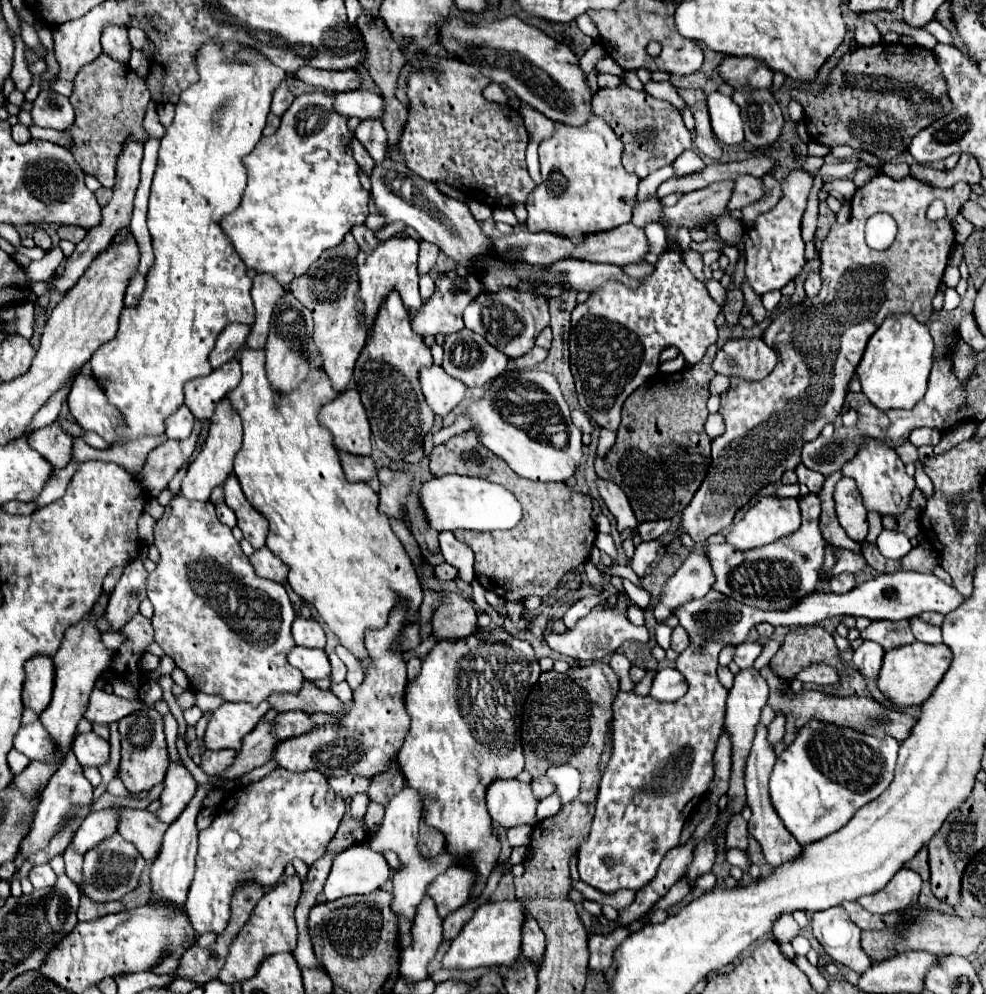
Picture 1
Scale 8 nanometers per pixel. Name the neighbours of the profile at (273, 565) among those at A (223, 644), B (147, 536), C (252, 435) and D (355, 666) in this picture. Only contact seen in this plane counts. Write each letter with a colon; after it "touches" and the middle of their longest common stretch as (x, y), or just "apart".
A: touches (262, 576)
B: apart
C: touches (279, 560)
D: apart

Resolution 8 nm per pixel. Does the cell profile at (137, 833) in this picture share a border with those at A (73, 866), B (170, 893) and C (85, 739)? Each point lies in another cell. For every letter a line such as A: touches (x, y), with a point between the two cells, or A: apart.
A: apart
B: touches (160, 842)
C: apart

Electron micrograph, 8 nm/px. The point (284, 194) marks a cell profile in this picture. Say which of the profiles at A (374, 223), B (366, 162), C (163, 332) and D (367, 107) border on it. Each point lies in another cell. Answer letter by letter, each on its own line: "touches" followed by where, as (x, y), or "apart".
A: touches (368, 209)
B: touches (352, 152)
C: touches (238, 205)
D: touches (335, 109)

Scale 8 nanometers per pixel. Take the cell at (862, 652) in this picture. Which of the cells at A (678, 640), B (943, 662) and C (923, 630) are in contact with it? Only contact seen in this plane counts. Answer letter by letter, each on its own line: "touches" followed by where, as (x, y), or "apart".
A: apart
B: touches (880, 668)
C: apart

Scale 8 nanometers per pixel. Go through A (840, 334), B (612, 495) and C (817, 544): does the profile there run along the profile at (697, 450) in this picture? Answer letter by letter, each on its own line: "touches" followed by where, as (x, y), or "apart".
A: touches (703, 479)
B: touches (624, 493)
C: apart

